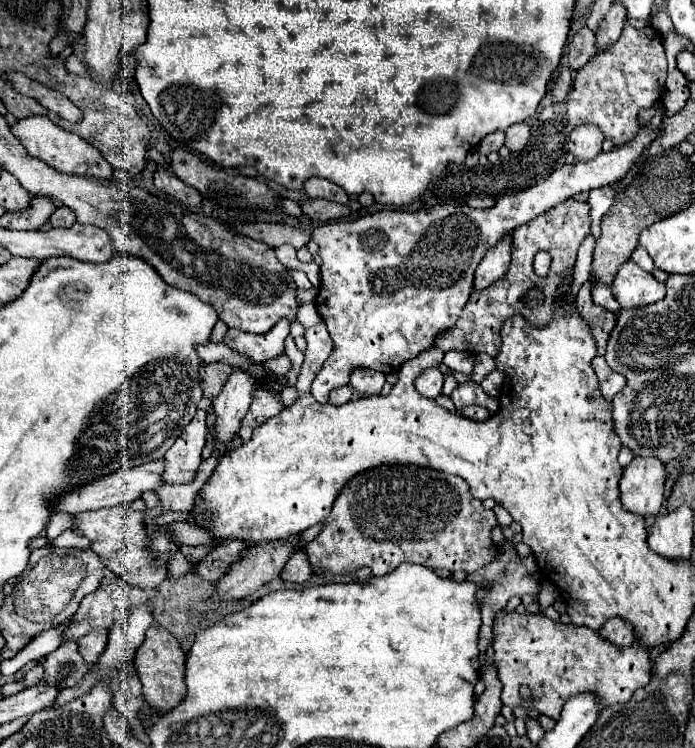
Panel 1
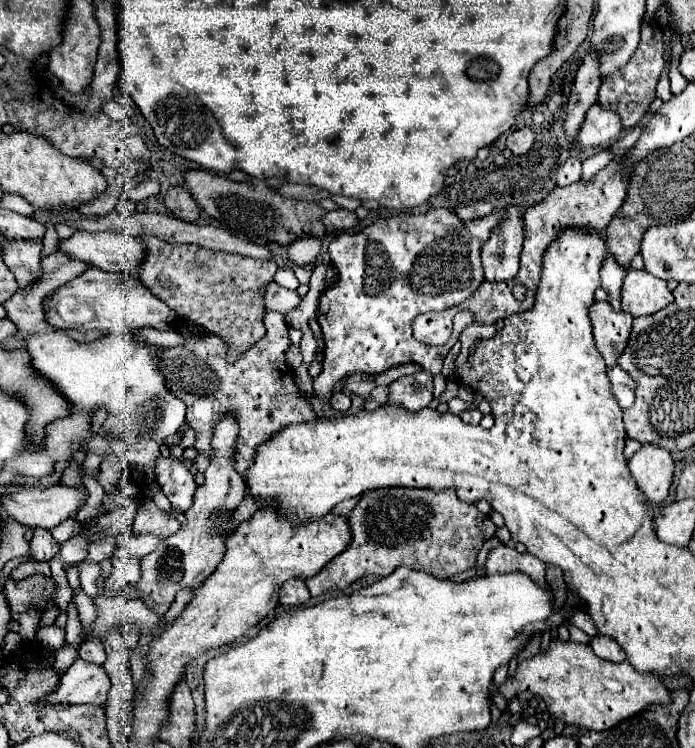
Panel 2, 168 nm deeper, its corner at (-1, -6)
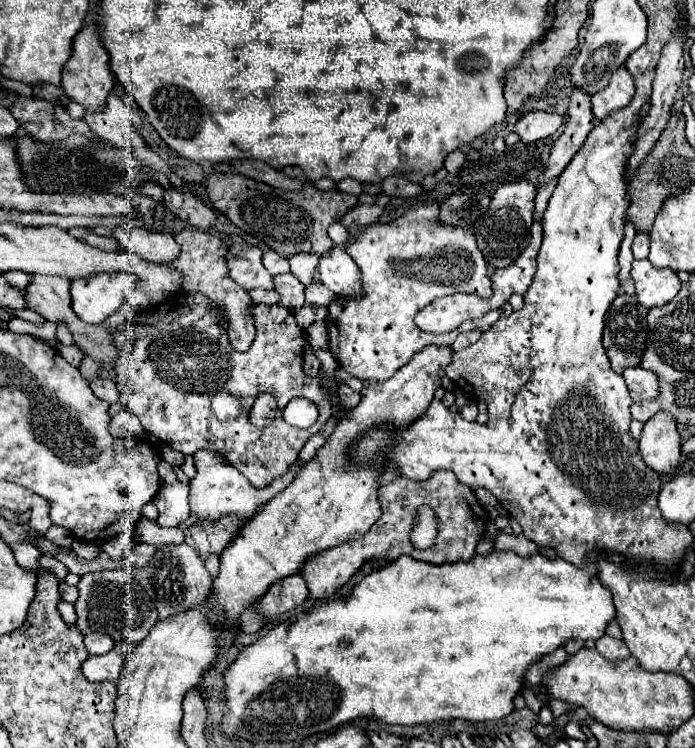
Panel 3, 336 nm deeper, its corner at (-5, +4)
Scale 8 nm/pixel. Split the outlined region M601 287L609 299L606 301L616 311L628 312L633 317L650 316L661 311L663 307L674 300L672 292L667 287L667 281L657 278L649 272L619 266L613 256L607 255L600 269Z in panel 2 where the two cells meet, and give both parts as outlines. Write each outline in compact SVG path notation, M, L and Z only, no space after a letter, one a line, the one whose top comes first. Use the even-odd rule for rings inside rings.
M607 255L600 269L601 287L609 299L606 301L616 311L621 311L620 293L627 268L619 266L613 256Z
M628 267L620 293L621 311L633 317L650 316L674 300L667 281Z

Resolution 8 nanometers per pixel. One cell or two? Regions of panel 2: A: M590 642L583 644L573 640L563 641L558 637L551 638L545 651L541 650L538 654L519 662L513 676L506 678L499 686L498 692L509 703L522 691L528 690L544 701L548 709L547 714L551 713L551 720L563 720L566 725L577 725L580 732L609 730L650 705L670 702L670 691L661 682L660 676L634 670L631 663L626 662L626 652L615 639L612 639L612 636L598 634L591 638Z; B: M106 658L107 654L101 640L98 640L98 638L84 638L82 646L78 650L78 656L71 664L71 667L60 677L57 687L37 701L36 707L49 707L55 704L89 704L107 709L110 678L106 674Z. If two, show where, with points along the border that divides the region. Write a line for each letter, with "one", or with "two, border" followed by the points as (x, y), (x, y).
A: two, border (590, 644), (592, 651), (603, 659), (616, 662), (625, 661)
B: two, border (78, 656), (85, 661), (104, 666)

